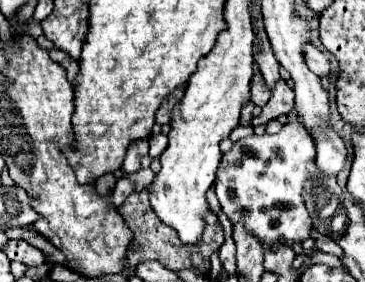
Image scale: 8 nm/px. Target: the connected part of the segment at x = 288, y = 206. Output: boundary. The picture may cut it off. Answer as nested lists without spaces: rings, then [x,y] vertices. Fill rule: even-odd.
[[[297,111],[289,113],[289,123],[283,125],[283,129],[277,135],[251,135],[245,139],[239,139],[233,143],[233,149],[223,153],[223,159],[217,169],[215,177],[215,195],[221,203],[223,213],[233,225],[243,225],[245,231],[261,241],[265,249],[277,251],[281,247],[291,247],[293,243],[303,243],[313,225],[311,225],[311,215],[305,207],[303,201],[303,185],[309,179],[307,163],[315,161],[315,143],[311,135],[297,123]]]

